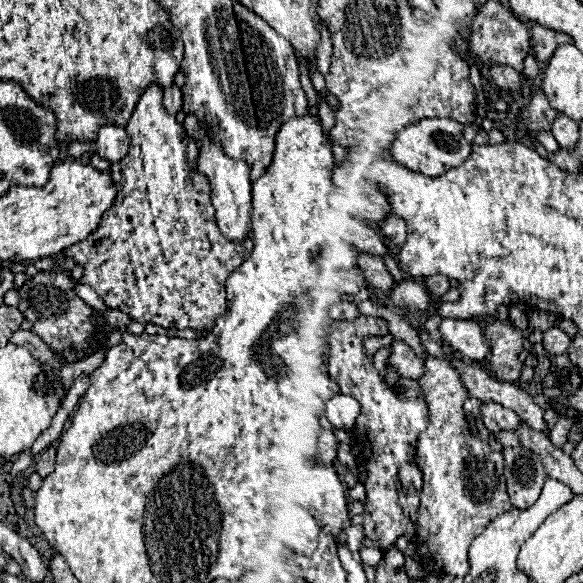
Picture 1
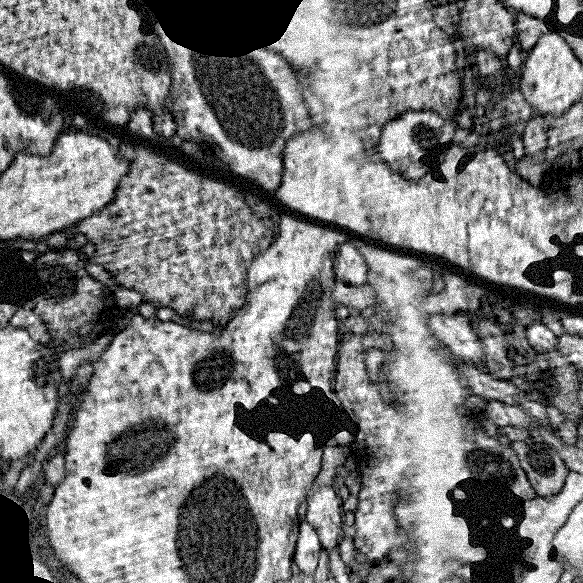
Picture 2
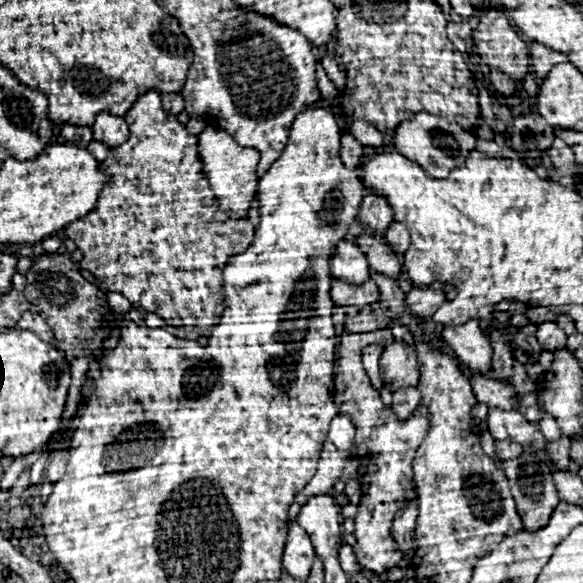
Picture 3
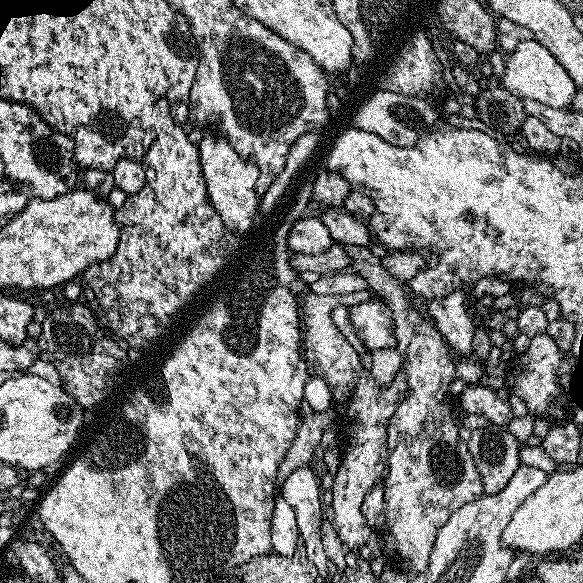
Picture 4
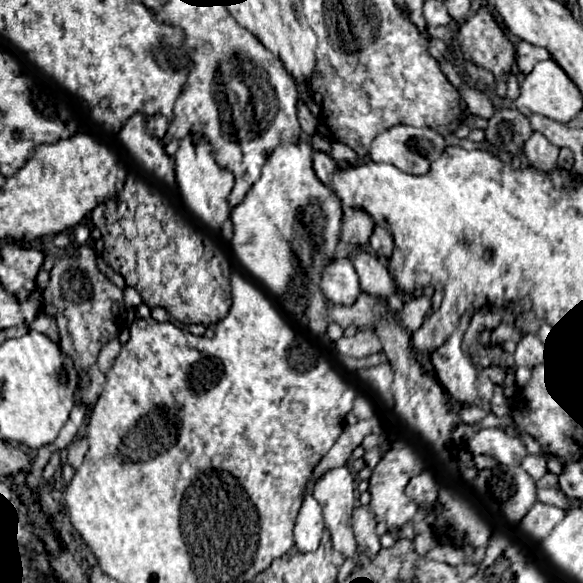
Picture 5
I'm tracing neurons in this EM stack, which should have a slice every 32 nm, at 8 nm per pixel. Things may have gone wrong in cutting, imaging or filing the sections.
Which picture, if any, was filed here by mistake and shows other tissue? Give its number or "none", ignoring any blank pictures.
none

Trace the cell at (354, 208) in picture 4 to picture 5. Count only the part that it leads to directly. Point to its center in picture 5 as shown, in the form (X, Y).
(382, 243)

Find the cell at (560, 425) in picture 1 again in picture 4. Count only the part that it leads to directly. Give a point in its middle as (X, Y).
(522, 426)

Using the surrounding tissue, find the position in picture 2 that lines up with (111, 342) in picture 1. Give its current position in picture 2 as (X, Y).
(118, 327)

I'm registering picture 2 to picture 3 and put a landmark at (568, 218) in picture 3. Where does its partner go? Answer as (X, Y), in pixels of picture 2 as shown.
(534, 230)

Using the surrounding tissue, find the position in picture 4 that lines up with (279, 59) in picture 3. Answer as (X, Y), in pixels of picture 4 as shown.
(282, 73)

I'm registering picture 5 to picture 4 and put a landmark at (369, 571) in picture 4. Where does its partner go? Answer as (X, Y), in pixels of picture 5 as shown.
(410, 549)

